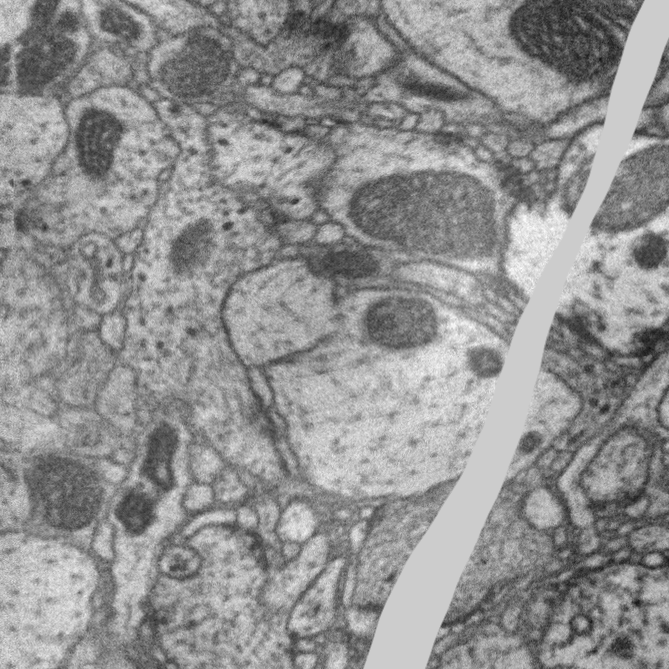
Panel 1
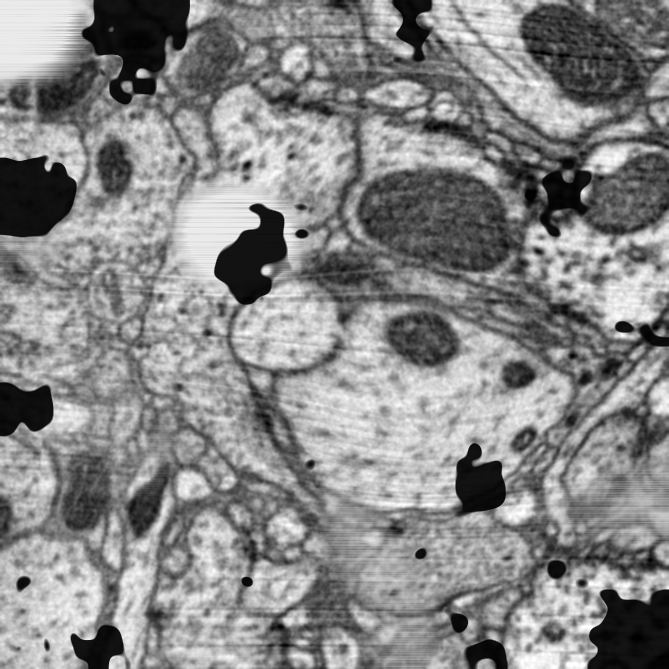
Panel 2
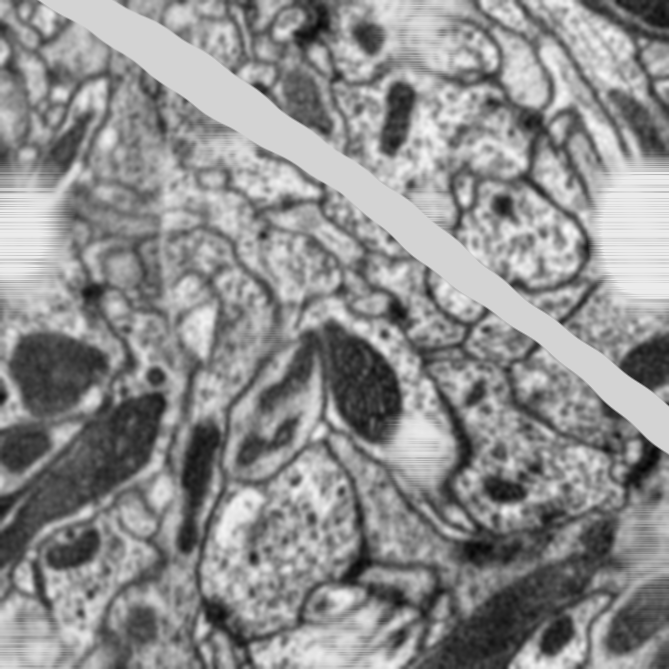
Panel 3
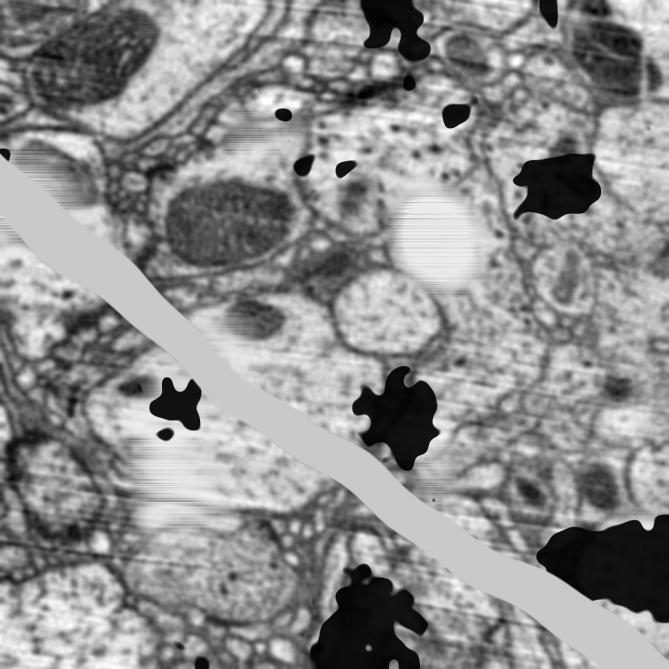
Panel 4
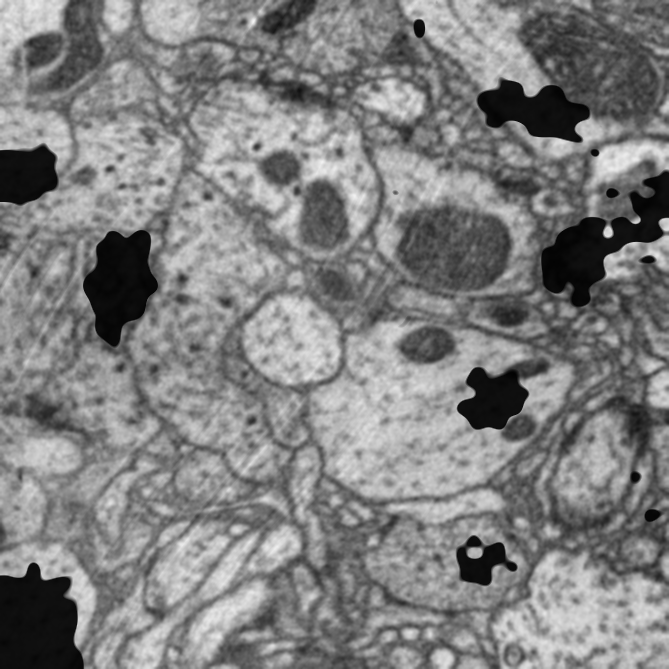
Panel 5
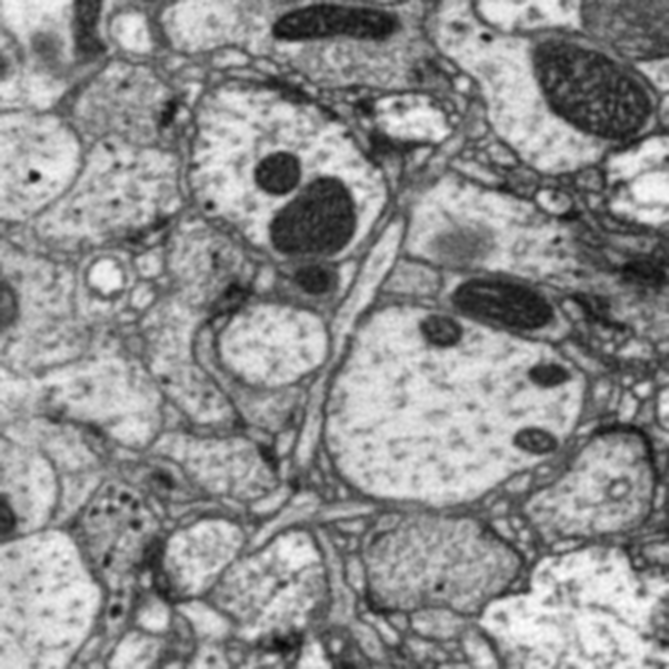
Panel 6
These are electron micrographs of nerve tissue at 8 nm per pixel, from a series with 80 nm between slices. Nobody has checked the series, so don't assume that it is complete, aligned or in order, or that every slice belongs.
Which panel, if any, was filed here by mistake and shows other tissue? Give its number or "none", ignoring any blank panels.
3

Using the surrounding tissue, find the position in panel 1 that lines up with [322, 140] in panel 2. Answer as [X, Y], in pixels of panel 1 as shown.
[309, 155]

